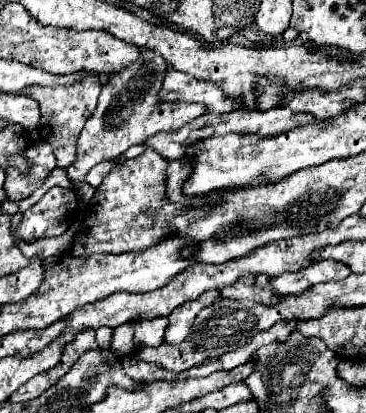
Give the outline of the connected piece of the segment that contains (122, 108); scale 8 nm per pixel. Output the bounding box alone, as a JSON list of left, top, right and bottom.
[67,49,205,185]

